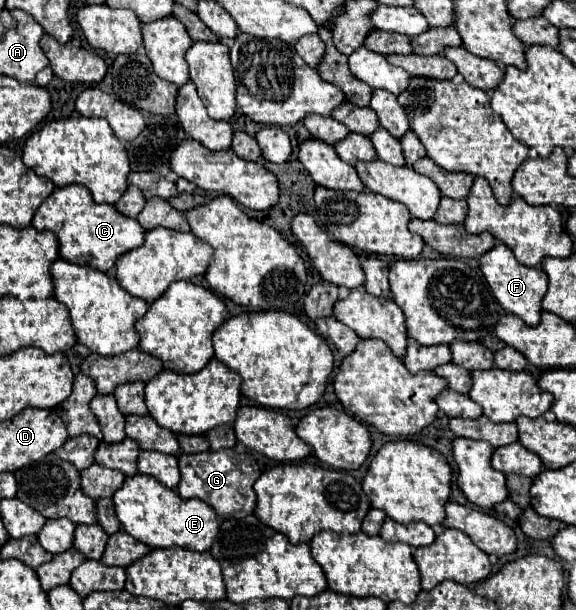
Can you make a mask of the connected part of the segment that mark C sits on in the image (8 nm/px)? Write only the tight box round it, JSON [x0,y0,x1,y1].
[32,186,144,270]

